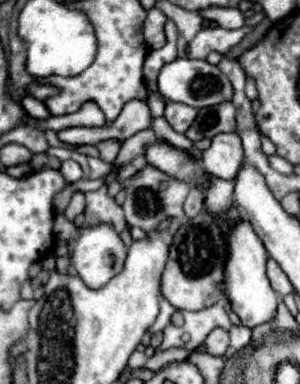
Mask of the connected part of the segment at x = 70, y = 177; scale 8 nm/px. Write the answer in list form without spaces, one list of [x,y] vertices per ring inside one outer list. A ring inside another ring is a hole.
[[[65,160],[61,164],[61,172],[63,172],[67,182],[77,182],[77,180],[83,178],[83,170],[81,170],[81,166],[75,160]]]

